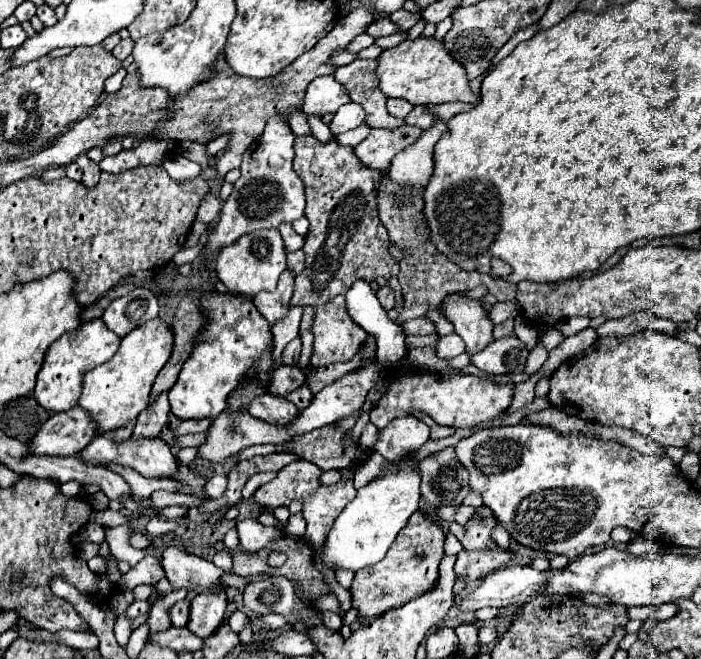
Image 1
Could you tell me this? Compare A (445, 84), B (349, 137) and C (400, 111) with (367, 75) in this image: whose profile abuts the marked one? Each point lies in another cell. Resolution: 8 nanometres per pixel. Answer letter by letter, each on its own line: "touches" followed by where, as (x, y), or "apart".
A: touches (378, 80)
B: touches (368, 124)
C: touches (389, 113)

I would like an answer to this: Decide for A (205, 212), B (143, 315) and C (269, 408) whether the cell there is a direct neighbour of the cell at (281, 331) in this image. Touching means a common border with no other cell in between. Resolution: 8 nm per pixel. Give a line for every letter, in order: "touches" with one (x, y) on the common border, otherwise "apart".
A: apart
B: apart
C: apart

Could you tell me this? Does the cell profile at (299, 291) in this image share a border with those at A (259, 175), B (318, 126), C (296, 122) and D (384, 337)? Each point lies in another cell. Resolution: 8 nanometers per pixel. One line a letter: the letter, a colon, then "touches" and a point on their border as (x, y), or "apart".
A: touches (298, 176)
B: touches (320, 139)
C: touches (302, 134)
D: touches (354, 281)

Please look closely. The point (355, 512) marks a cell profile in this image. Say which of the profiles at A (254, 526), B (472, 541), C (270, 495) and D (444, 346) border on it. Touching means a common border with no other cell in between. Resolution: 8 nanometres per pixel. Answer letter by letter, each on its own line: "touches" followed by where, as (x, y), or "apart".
A: apart
B: apart
C: touches (337, 517)
D: apart

